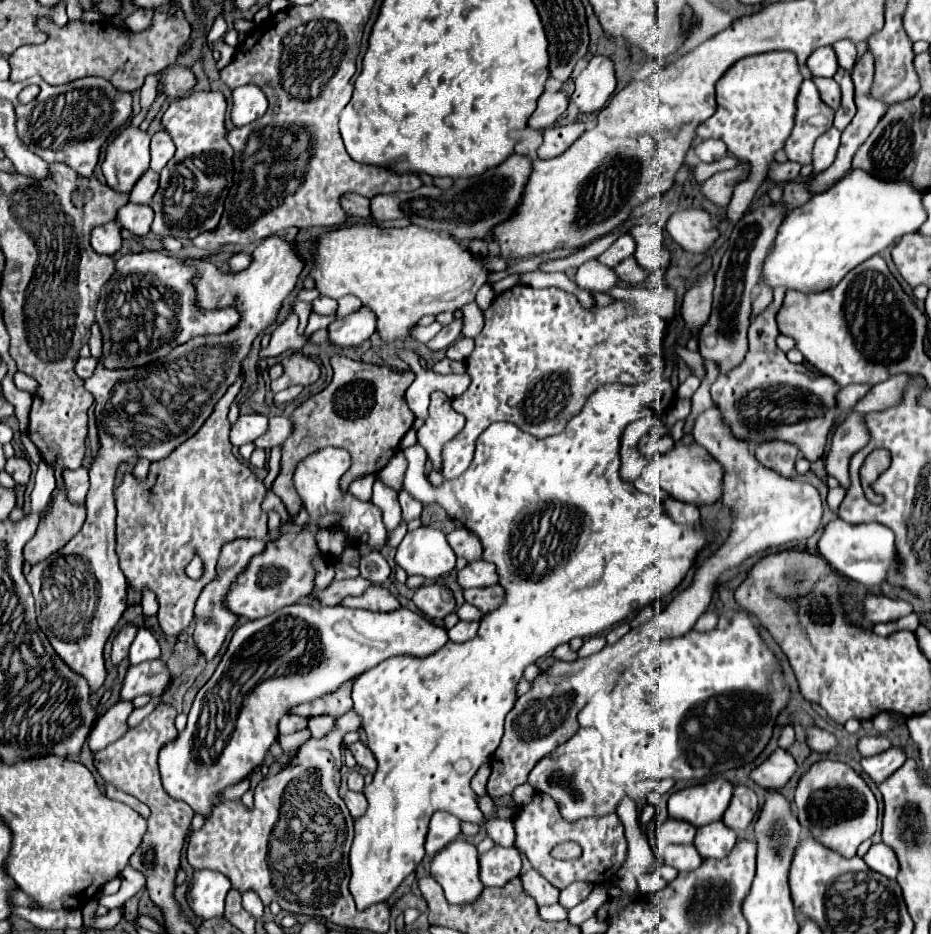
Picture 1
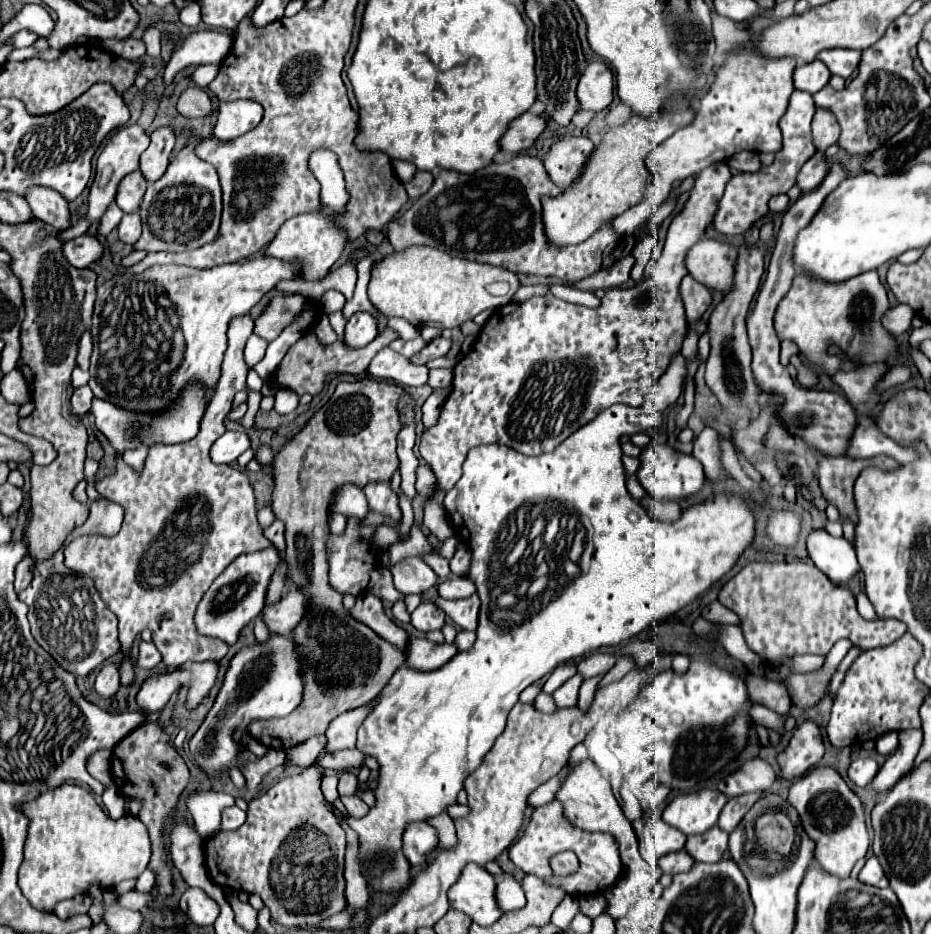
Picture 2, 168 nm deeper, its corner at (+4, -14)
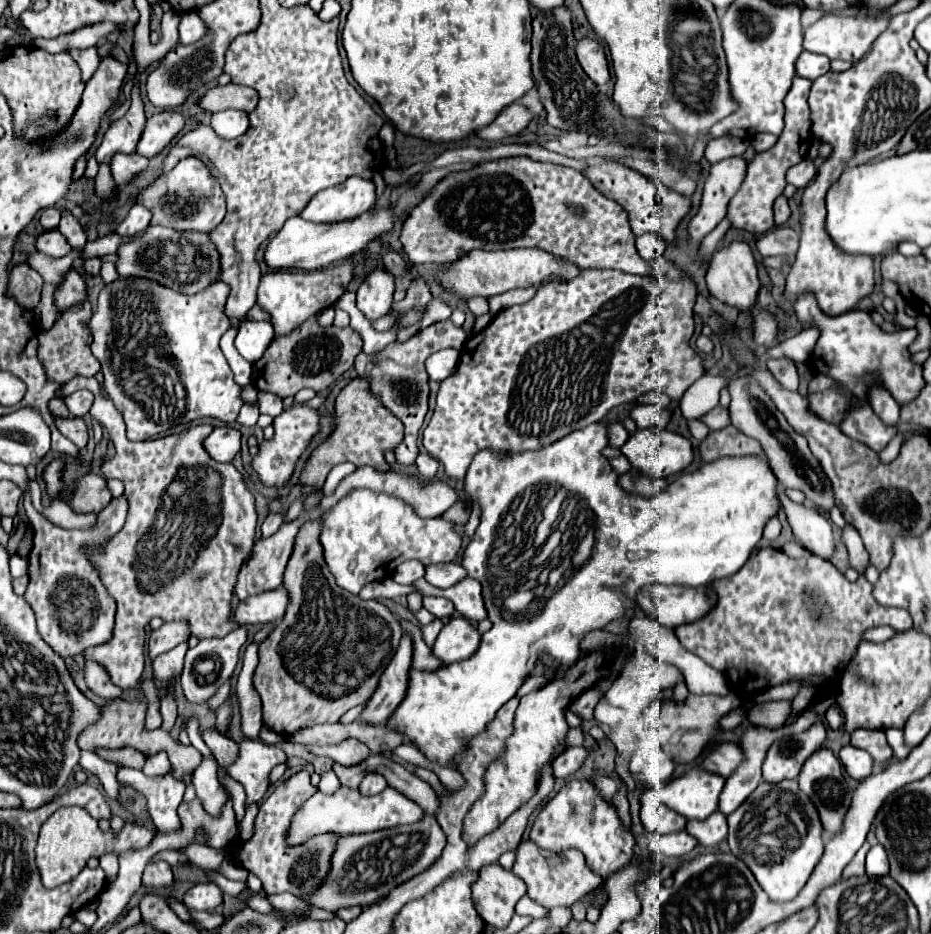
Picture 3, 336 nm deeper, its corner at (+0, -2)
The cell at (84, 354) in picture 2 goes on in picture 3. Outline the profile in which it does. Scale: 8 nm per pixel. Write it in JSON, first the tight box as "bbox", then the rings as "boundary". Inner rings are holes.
{"bbox":[38,302,100,382],"boundary":[[[82,302],[78,310],[66,310],[66,314],[58,318],[52,330],[38,332],[38,358],[42,360],[46,374],[54,382],[68,382],[74,376],[94,376],[100,370],[100,362],[90,352],[90,342],[92,342],[92,336],[88,330],[90,316],[92,316],[90,302]]]}

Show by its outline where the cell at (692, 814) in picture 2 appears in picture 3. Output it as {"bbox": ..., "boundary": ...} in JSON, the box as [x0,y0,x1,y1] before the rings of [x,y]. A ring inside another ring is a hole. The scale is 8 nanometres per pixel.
{"bbox":[660,768,724,820],"boundary":[[[692,768],[680,778],[674,778],[660,790],[660,798],[674,812],[688,820],[704,820],[718,810],[718,796],[724,788],[724,778],[702,768]]]}

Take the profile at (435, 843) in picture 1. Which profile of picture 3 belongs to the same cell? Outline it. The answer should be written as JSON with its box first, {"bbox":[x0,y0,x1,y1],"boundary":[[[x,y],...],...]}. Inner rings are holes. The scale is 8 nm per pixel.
{"bbox":[288,786,424,846],"boundary":[[[340,786],[334,794],[322,794],[316,792],[310,796],[300,810],[294,814],[292,824],[288,828],[288,846],[300,846],[308,842],[314,836],[334,832],[338,836],[348,836],[348,834],[366,834],[366,832],[376,832],[382,828],[392,828],[400,824],[412,824],[418,822],[424,816],[422,808],[406,798],[404,794],[398,794],[394,788],[386,788],[376,796],[362,796],[358,790],[350,790],[346,786]]]}

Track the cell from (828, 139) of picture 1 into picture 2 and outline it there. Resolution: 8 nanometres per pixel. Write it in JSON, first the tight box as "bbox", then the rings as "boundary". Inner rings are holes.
{"bbox":[796,152,828,192],"boundary":[[[816,152],[800,170],[796,184],[802,188],[802,192],[812,192],[814,188],[820,186],[820,182],[826,178],[828,166],[826,166],[826,156],[824,152]]]}

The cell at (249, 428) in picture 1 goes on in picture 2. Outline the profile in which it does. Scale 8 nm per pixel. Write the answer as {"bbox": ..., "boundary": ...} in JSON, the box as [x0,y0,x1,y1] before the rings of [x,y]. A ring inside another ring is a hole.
{"bbox":[210,430,250,464],"boundary":[[[228,430],[214,442],[210,456],[212,456],[212,462],[216,464],[232,464],[248,448],[250,448],[250,438],[246,432]]]}

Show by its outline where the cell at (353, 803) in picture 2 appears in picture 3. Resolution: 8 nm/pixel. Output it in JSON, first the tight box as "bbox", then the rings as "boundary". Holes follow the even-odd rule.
{"bbox":[360,774,386,796],"boundary":[[[366,774],[364,780],[360,782],[360,790],[364,796],[372,796],[372,794],[380,794],[386,788],[386,780],[382,778],[382,774]]]}

